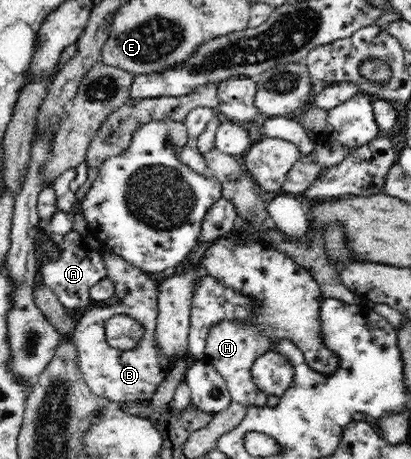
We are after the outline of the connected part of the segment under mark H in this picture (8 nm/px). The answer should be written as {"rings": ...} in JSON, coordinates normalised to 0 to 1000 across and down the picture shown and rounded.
{"rings":[[[574,510],[530,519],[506,538],[489,580],[509,601],[547,623],[625,654],[625,675],[613,704],[538,699],[511,715],[494,786],[513,793],[545,824],[564,874],[618,889],[625,841],[611,819],[616,789],[642,769],[664,765],[674,743],[703,739],[737,763],[747,791],[776,815],[810,815],[825,800],[825,776],[788,747],[779,699],[781,656],[788,647],[776,619],[742,580],[718,573],[703,556],[645,527],[584,529]]]}

